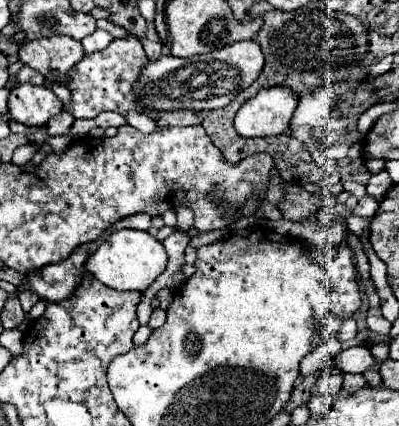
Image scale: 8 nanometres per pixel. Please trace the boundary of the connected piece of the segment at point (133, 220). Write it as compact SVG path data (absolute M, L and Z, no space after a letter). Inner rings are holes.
M135 214L129 218L119 220L111 230L121 230L121 228L137 228L137 230L151 230L151 216L147 214Z

